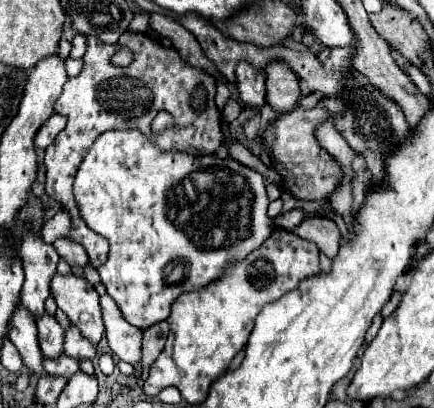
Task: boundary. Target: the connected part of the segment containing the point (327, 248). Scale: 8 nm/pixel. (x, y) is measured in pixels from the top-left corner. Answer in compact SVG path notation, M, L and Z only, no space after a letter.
M306 217L298 227L294 227L294 233L302 239L310 239L316 243L320 253L334 259L340 251L340 231L336 223L328 217Z

